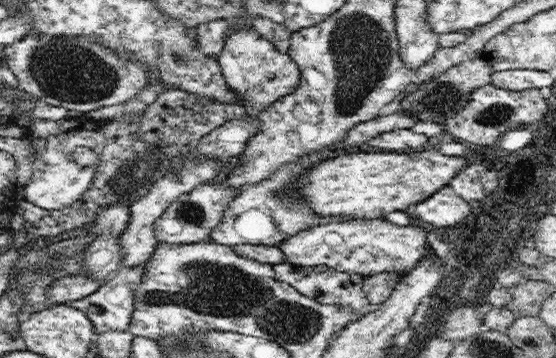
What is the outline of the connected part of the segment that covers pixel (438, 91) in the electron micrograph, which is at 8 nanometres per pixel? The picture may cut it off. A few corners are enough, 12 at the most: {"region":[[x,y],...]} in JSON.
{"region":[[480,54],[402,93],[400,110],[443,125],[492,83]]}

